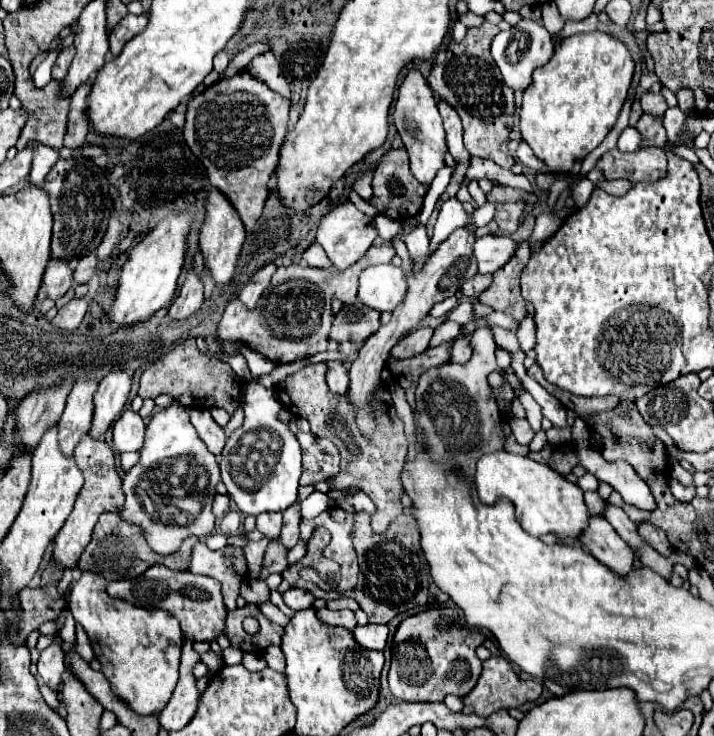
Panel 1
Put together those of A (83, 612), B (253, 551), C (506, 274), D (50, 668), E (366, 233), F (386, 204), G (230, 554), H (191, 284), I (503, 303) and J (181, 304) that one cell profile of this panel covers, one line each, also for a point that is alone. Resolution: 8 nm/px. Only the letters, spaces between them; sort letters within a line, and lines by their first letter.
A
B
C I
D
E
F
G
H J

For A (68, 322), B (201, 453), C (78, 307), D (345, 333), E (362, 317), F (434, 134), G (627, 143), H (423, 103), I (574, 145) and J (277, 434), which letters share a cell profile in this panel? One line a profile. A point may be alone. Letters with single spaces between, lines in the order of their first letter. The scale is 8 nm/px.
A C
B
D E
F H
G
I
J

